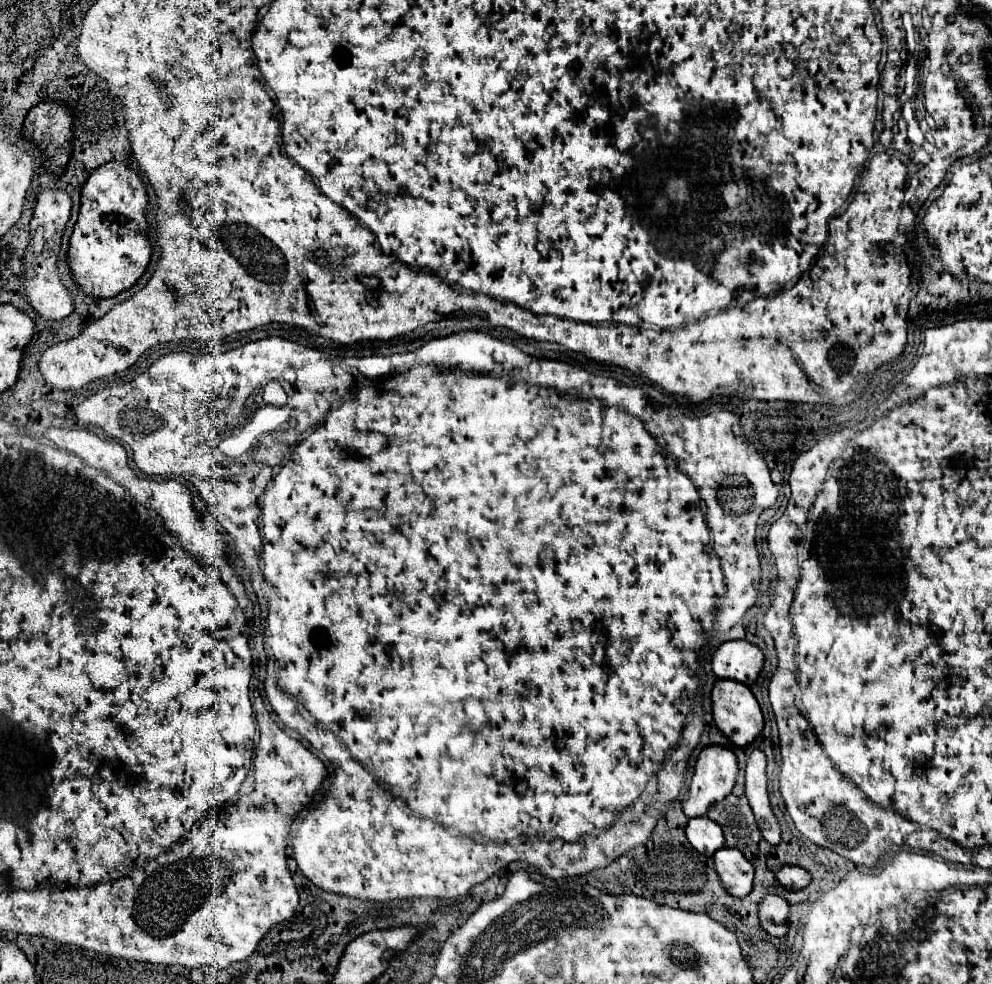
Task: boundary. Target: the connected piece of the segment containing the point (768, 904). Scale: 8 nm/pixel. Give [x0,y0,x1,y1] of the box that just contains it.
[758,895,788,937]

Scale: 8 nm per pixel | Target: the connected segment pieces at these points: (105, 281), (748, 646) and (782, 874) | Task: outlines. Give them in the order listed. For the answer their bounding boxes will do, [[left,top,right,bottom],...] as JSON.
[[68,161,152,297],[712,639,762,685],[776,865,810,889]]

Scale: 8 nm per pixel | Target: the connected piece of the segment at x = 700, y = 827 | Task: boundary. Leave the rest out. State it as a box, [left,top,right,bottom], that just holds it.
[686,817,724,857]

